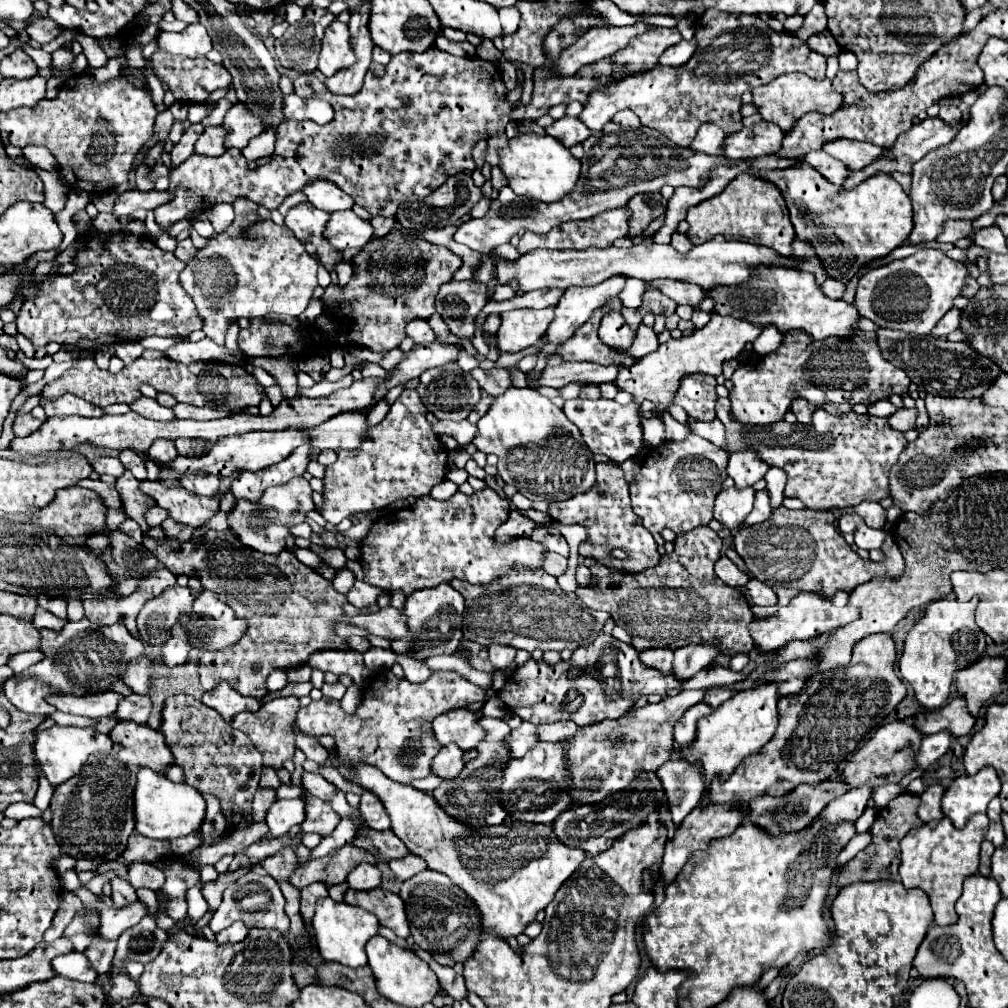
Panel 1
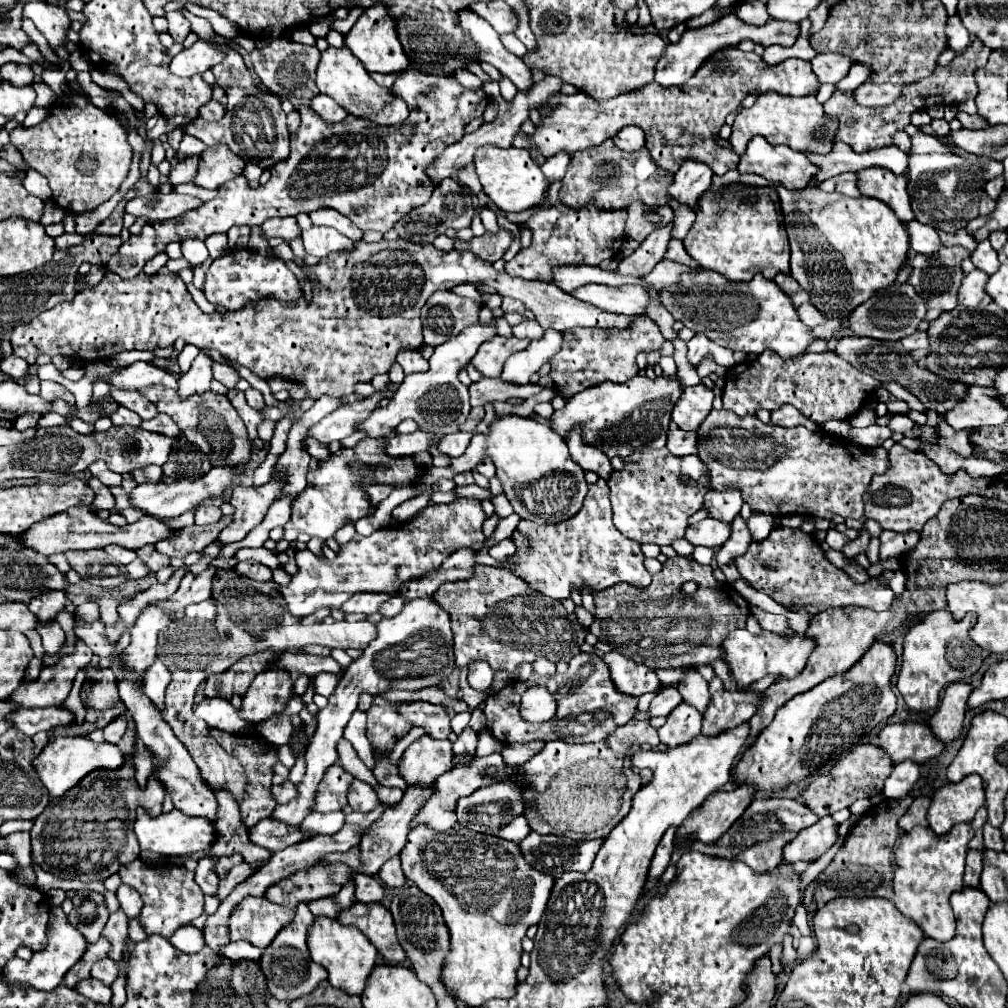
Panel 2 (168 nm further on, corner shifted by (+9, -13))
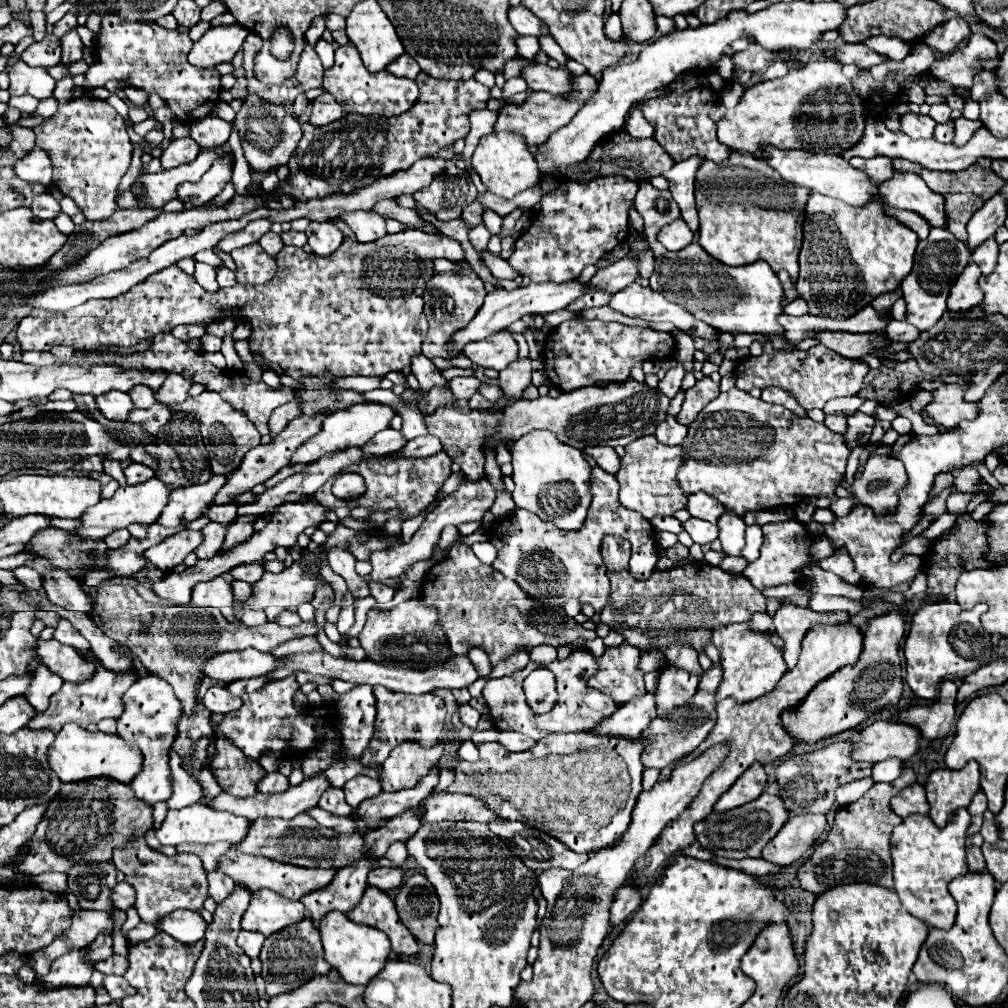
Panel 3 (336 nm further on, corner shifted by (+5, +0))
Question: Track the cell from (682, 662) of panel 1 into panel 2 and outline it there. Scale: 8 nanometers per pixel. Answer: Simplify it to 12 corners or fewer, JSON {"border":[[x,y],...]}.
{"border":[[676,685],[662,687],[648,713],[636,711],[636,719],[670,715],[682,703]]}

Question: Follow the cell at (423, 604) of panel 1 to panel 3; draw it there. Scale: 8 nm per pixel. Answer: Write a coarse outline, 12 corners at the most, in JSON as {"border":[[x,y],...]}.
{"border":[[416,598],[368,612],[358,640],[380,664],[436,668],[448,640]]}

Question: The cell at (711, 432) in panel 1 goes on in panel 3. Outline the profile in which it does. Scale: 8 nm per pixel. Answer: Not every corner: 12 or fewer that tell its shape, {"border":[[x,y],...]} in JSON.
{"border":[[668,416],[658,428],[662,444],[678,446],[688,428]]}

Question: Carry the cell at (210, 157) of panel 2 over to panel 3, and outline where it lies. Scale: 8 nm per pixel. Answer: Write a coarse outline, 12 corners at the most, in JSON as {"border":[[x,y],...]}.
{"border":[[200,152],[190,164],[144,174],[136,208],[162,208],[180,184],[198,182],[224,152]]}

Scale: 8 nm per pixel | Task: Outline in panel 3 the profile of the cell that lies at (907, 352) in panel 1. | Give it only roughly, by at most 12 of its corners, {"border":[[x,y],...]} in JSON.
{"border":[[822,330],[814,338],[844,358],[890,344],[884,334]]}

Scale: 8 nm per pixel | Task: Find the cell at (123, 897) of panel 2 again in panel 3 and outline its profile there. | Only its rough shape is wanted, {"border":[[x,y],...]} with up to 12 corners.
{"border":[[118,882],[110,894],[112,908],[126,912],[134,906],[134,890]]}

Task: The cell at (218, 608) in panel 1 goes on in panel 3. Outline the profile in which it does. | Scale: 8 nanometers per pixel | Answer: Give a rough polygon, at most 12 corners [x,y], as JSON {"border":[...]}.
{"border":[[224,576],[196,584],[194,606],[230,608],[232,586]]}

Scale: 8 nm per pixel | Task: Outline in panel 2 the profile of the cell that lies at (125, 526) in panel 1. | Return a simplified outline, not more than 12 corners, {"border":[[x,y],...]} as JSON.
{"border":[[106,545],[106,551],[116,563],[128,565],[136,559],[134,551]]}

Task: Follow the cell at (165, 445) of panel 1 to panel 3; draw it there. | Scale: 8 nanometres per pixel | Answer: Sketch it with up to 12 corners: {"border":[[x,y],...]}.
{"border":[[132,462],[126,470],[126,484],[140,484],[154,476],[154,470]]}

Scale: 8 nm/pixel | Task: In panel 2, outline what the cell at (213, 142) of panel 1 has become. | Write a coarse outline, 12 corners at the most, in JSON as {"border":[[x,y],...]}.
{"border":[[200,155],[178,161],[170,171],[172,185],[194,181]]}

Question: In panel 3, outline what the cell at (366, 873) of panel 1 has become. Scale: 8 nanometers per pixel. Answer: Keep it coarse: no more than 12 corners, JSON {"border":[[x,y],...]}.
{"border":[[374,868],[368,884],[392,890],[402,884],[402,868]]}

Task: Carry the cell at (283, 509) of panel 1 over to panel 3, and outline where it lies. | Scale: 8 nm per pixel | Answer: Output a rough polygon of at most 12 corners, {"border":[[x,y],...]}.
{"border":[[262,564],[232,568],[232,580],[254,584],[262,578]]}

